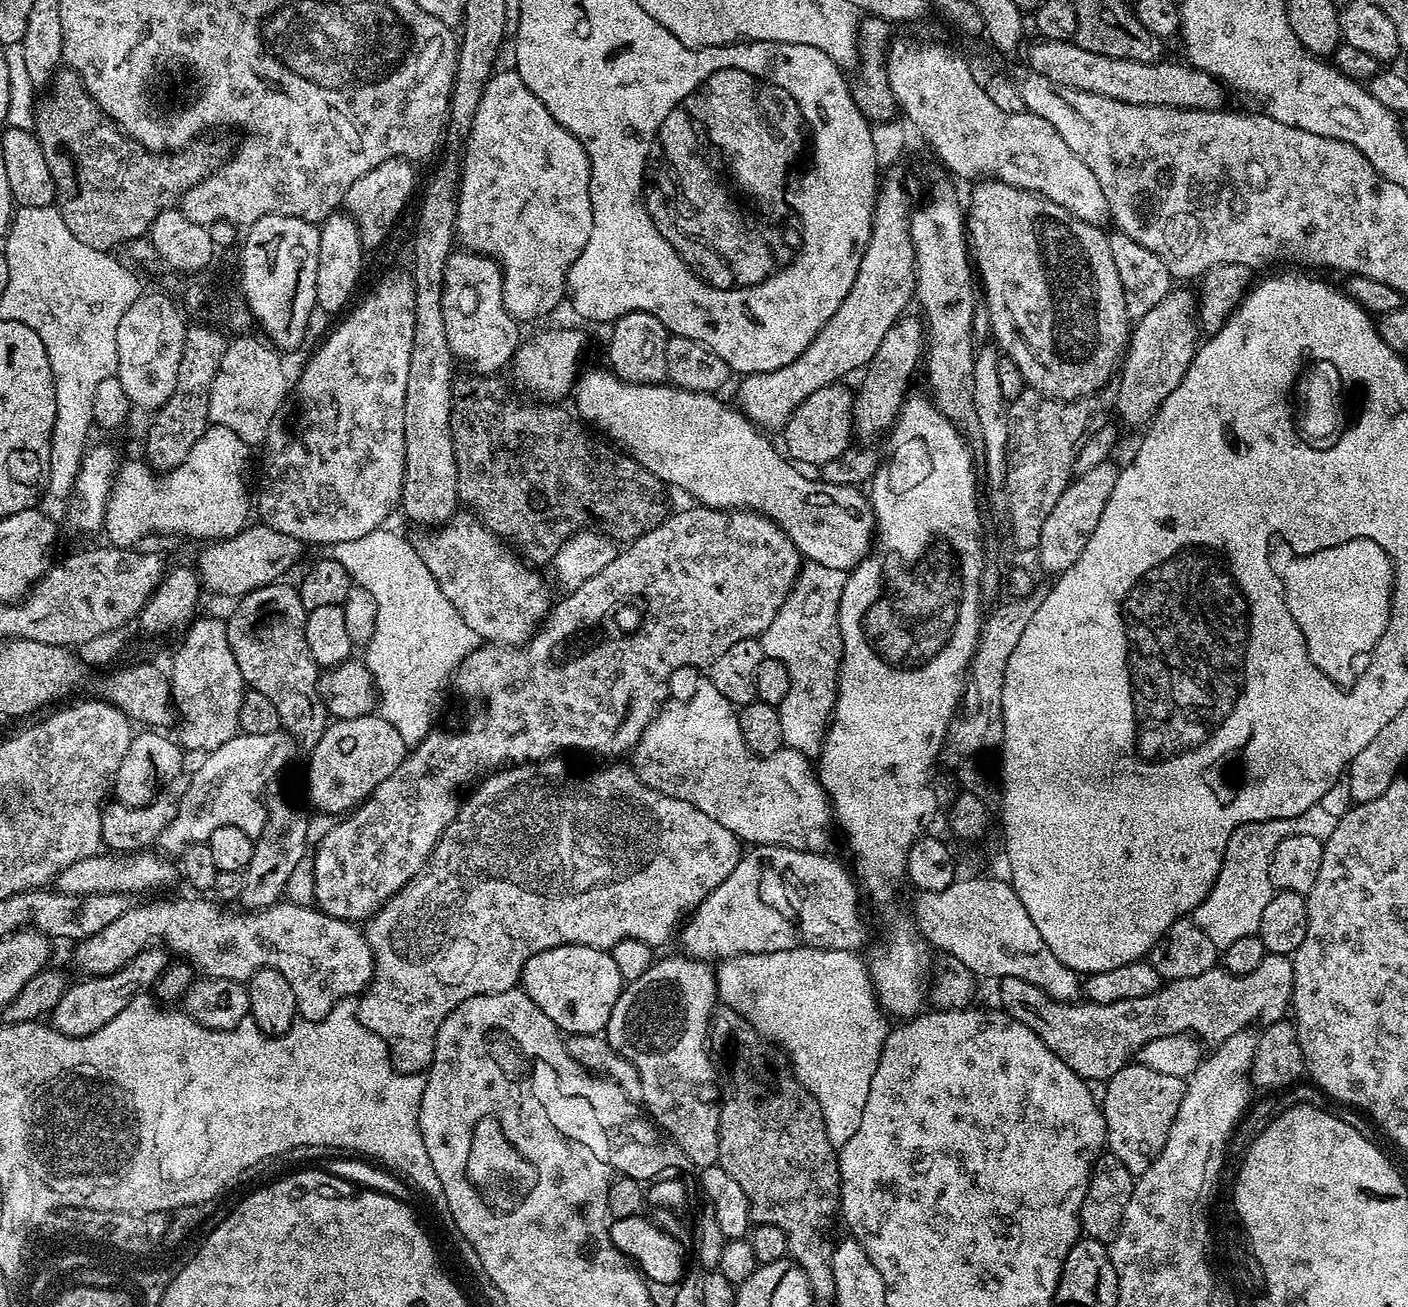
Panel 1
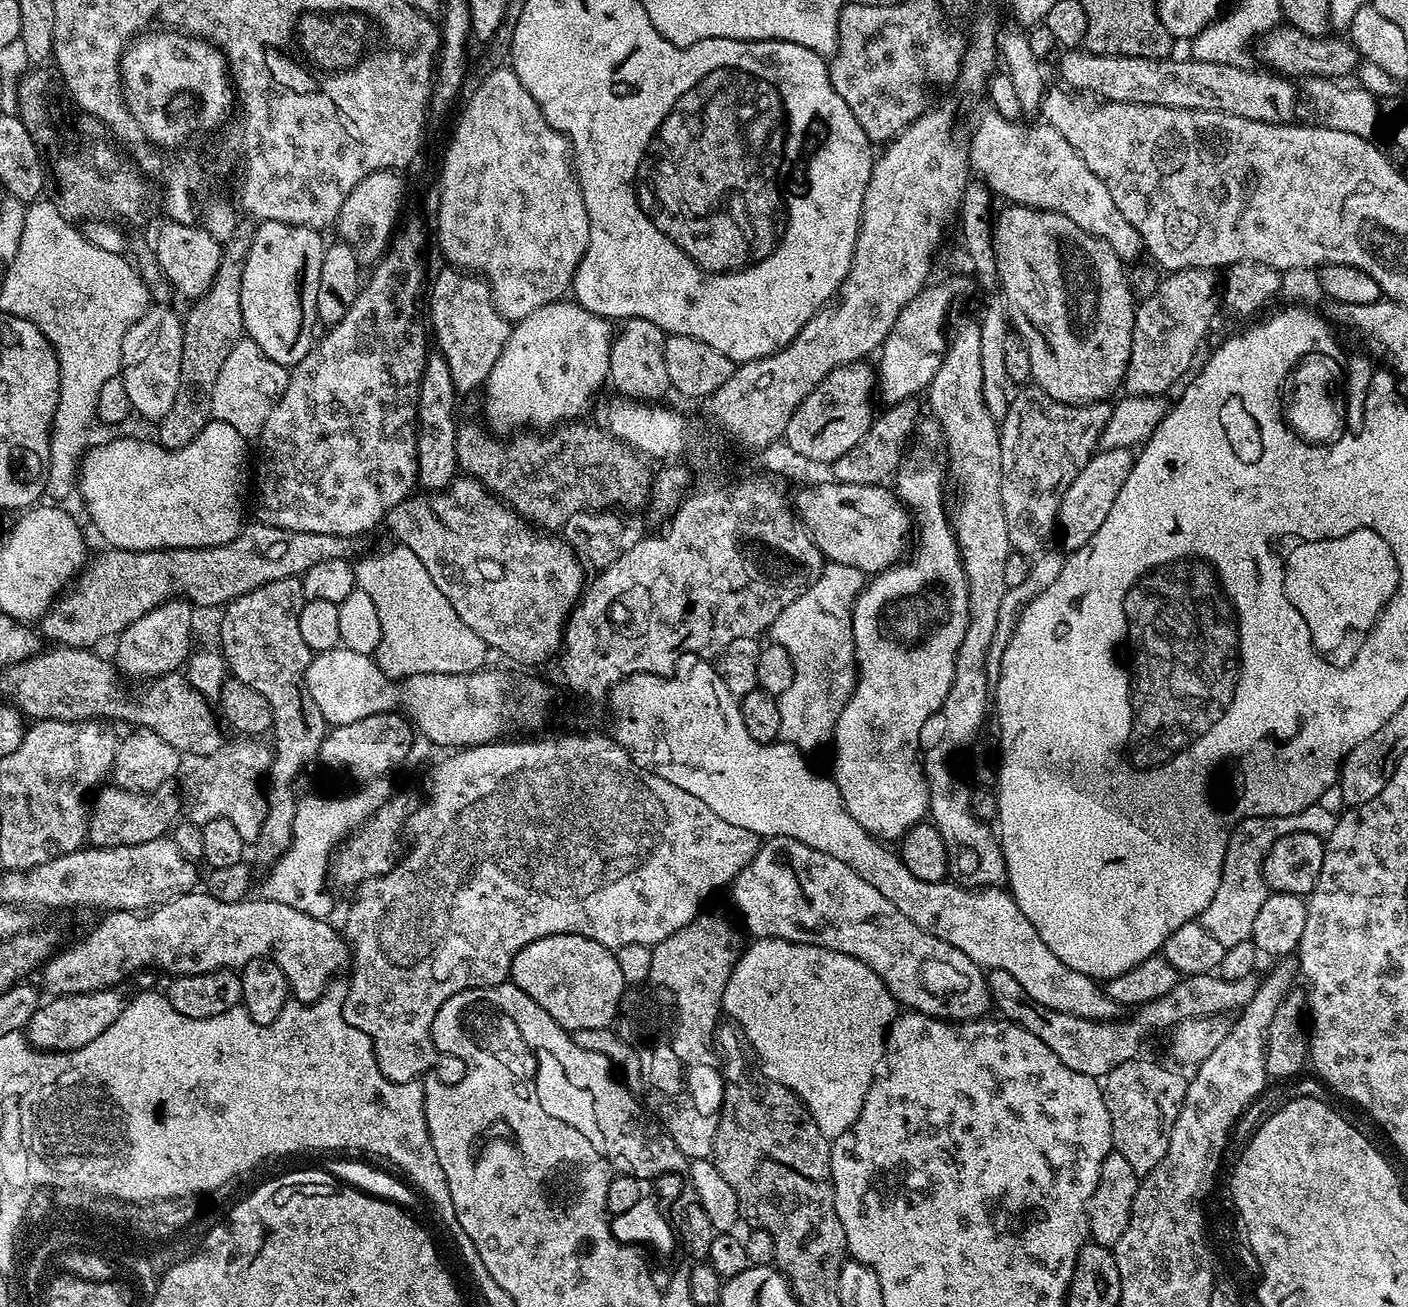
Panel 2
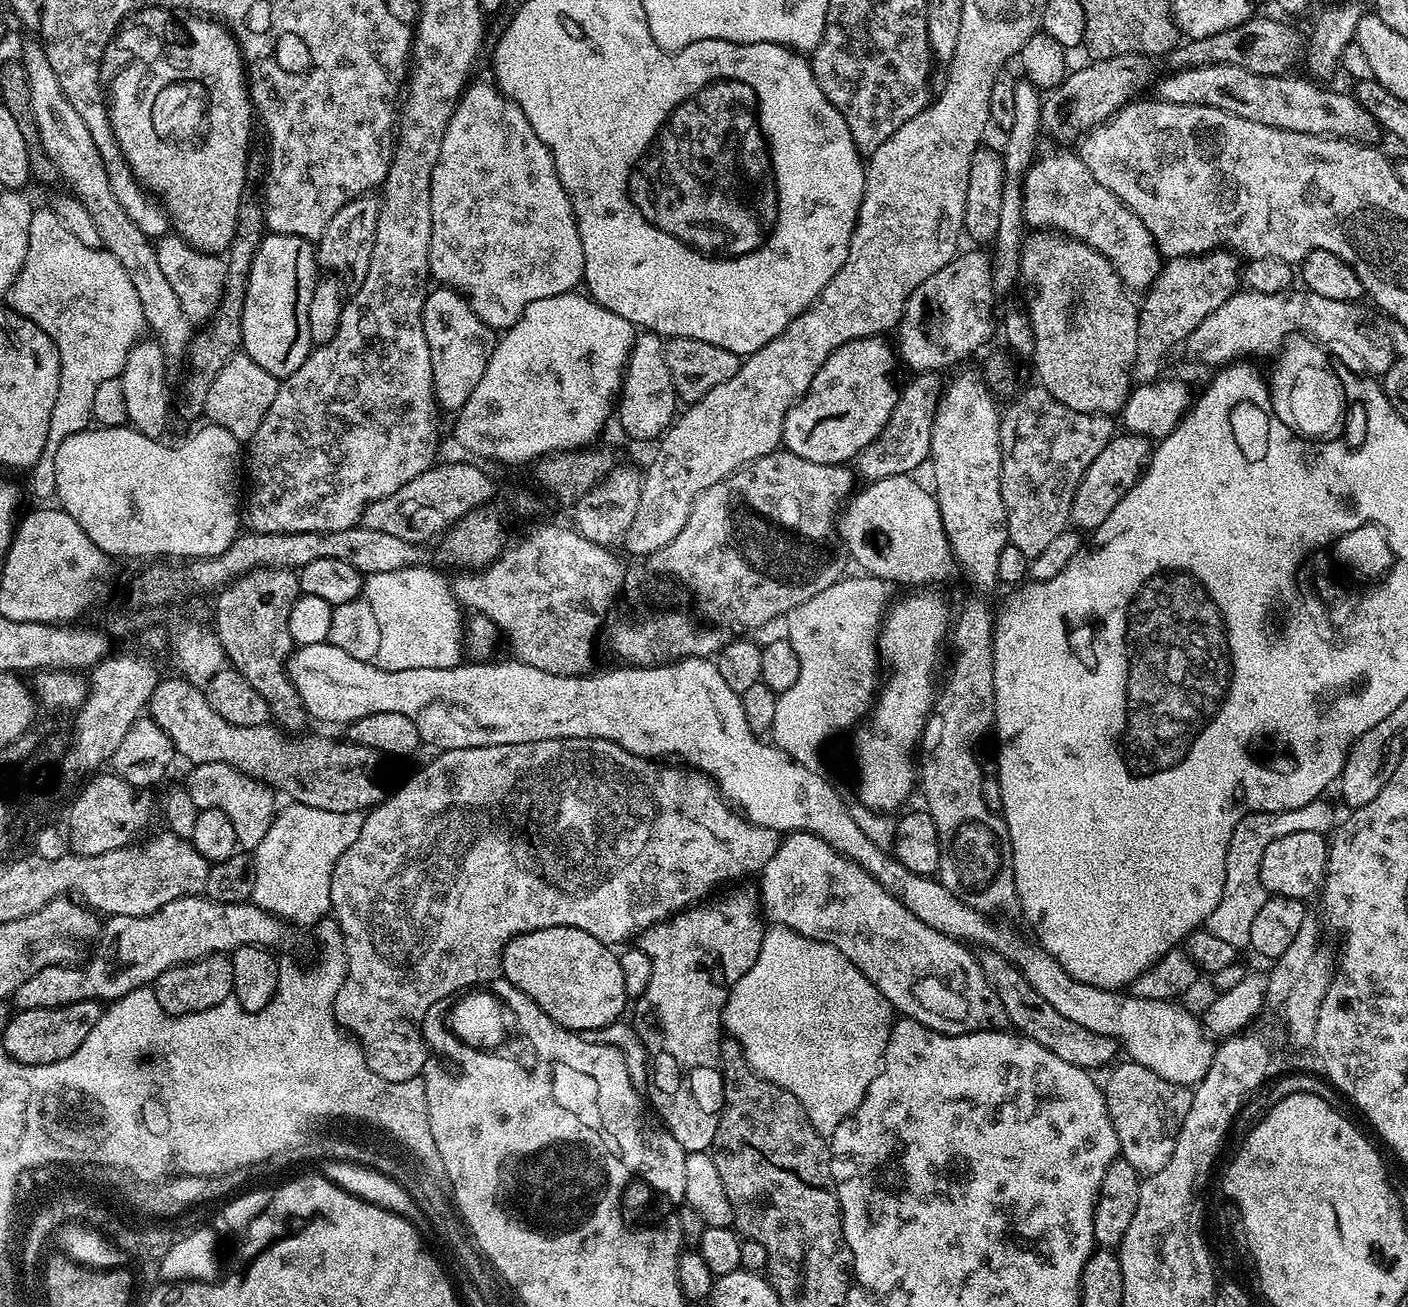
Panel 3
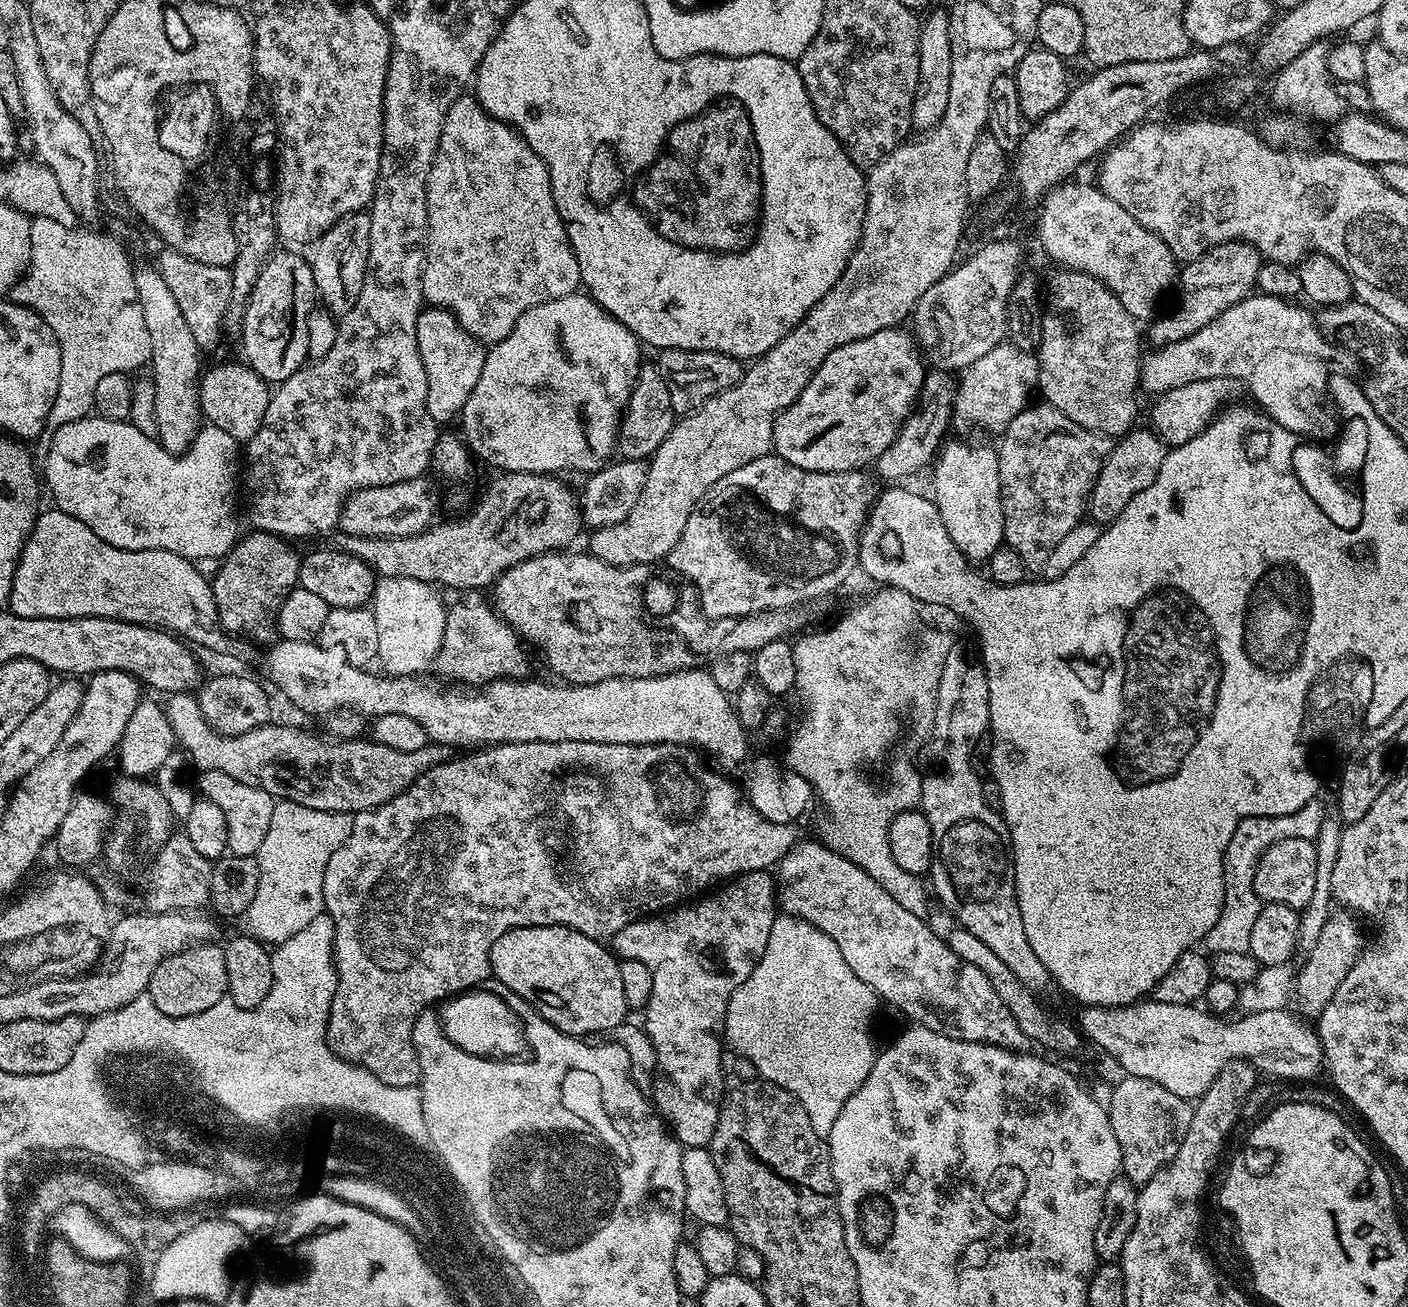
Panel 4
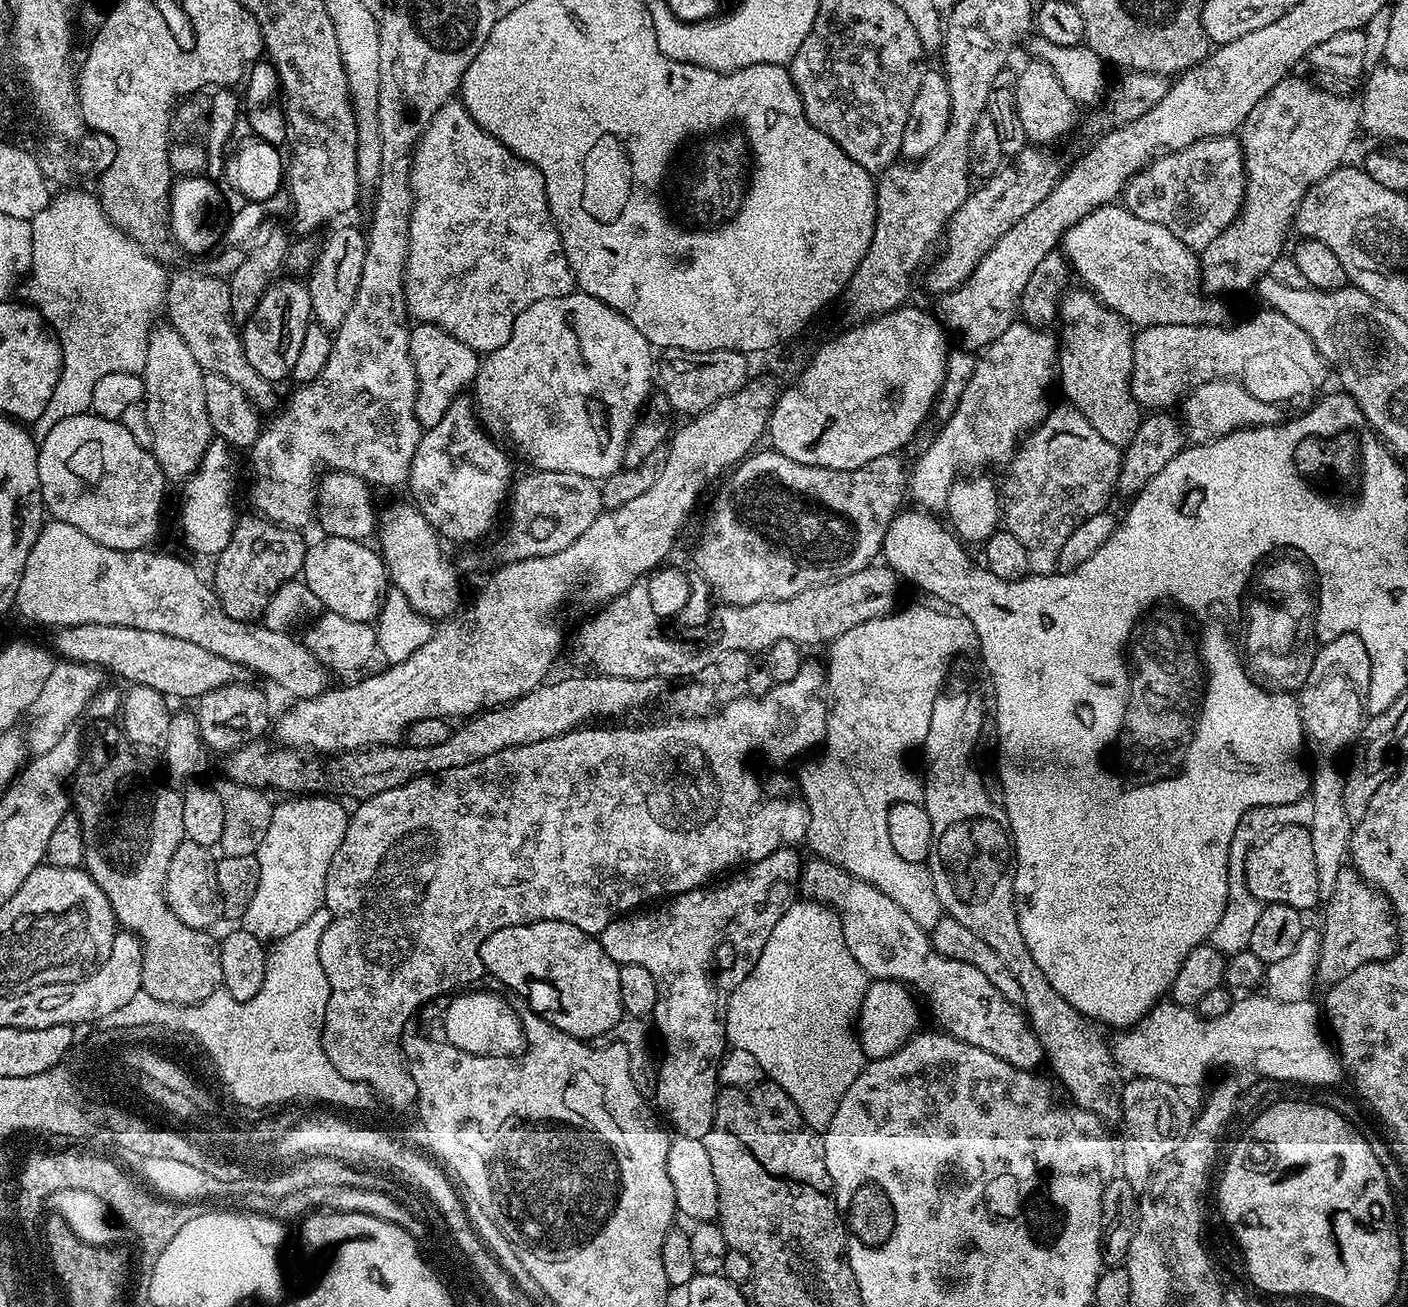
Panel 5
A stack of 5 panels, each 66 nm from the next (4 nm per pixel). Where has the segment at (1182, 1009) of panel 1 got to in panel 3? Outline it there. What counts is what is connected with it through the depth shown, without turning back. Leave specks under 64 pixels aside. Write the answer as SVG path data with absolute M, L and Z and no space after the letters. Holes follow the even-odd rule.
M984 950L979 953L978 959L981 968L988 976L990 986L998 994L1002 1002L1002 1010L1006 1010L1008 1015L1007 1023L1022 1036L1028 1036L1038 1046L1046 1046L1050 1054L1058 1054L1062 1062L1070 1062L1070 1066L1097 1070L1103 1064L1111 1065L1118 1056L1118 1045L1115 1040L1102 1035L1094 1035L1084 1026L1078 1026L1075 1022L1070 1022L1070 1018L1062 1018L1042 994L1038 994L1026 982L1023 974L1016 969L1016 965L1011 964L1002 953L995 950ZM1113 1059L1113 1060L1112 1060ZM1112 1060L1112 1061L1111 1061Z

